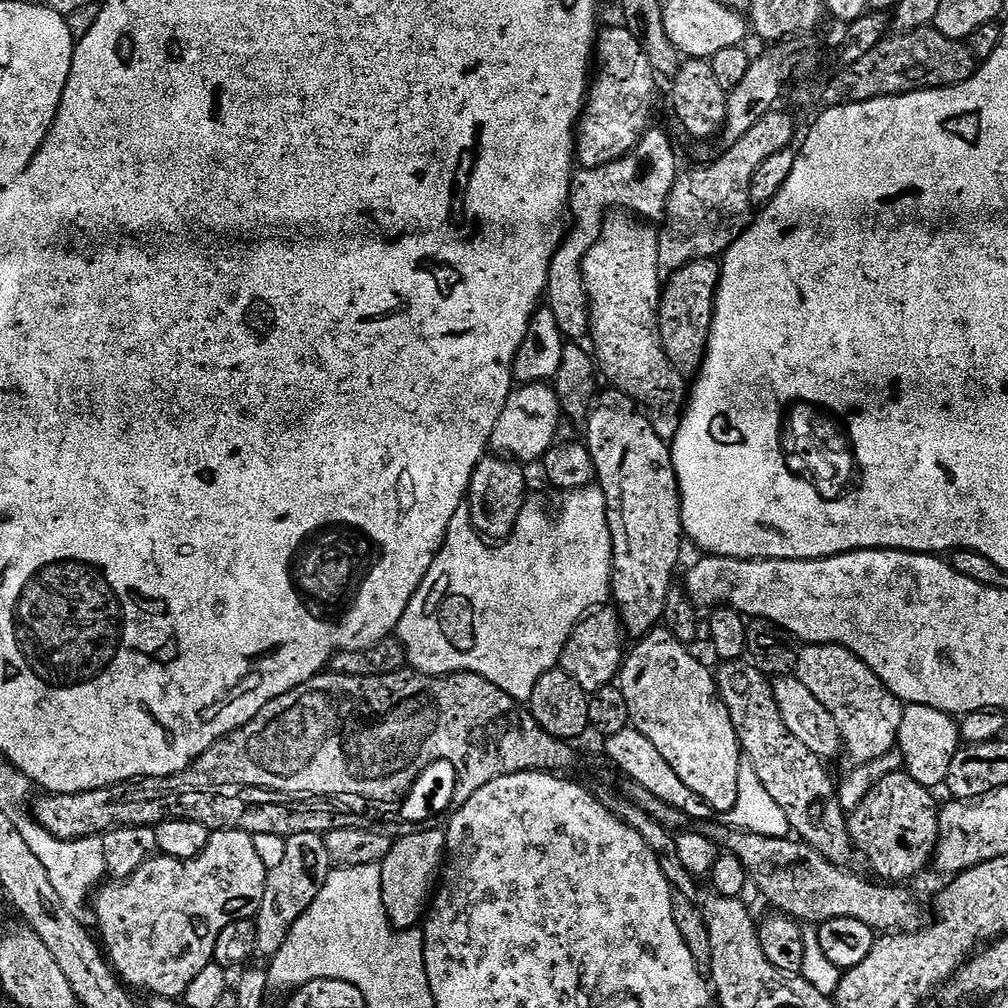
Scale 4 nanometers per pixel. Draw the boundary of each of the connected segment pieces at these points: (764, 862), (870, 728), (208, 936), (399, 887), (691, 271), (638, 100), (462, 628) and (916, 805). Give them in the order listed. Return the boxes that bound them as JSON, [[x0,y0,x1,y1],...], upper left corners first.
[[698,822,916,934],[794,644,905,765],[95,829,269,997],[380,827,446,928],[660,259,720,378],[575,26,658,168],[398,486,612,701],[848,770,940,882]]

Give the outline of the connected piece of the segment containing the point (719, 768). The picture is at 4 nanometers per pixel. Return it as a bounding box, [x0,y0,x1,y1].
[618,626,742,813]

